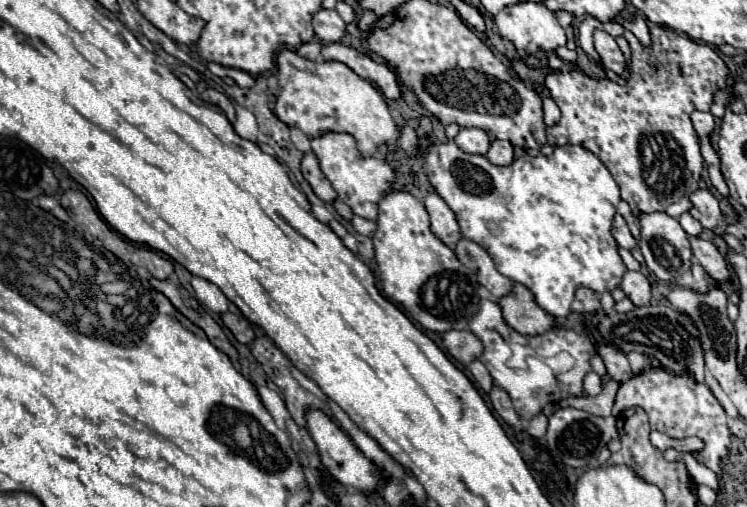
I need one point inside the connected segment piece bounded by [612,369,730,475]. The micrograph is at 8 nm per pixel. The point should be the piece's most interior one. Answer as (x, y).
(678, 406)

